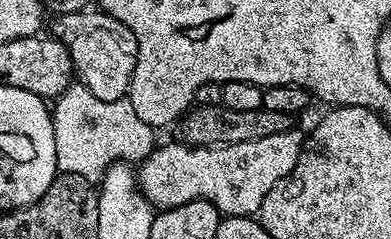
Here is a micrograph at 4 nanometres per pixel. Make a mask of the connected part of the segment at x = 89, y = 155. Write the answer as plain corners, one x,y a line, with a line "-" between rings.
80,82
70,83
68,89
54,101
51,113
56,140
56,164
64,174
81,175
95,182
114,162
144,161
155,148
154,127
139,119
127,98
99,100

